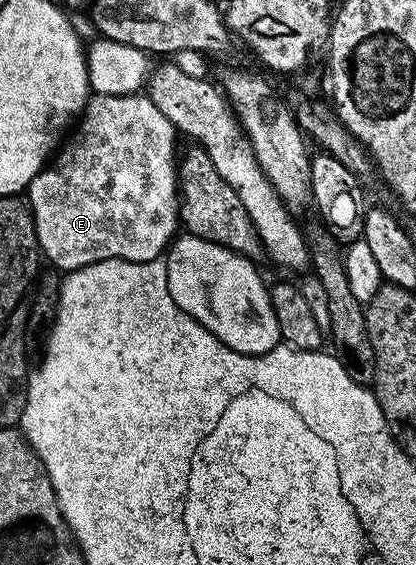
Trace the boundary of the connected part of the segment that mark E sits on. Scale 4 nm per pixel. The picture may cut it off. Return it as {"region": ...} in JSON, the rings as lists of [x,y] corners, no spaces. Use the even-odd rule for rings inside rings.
{"region":[[[133,95],[131,97],[97,97],[93,96],[89,100],[82,116],[79,118],[80,138],[76,141],[76,146],[72,149],[72,154],[68,157],[68,162],[61,167],[57,173],[45,171],[32,182],[30,194],[32,193],[32,205],[30,212],[36,224],[36,234],[40,244],[41,254],[56,269],[64,269],[65,274],[88,271],[91,265],[100,265],[103,261],[129,261],[129,266],[144,267],[155,257],[160,257],[173,244],[172,236],[176,233],[176,228],[181,228],[180,202],[182,200],[178,188],[178,149],[176,153],[176,140],[178,134],[176,128],[154,107],[154,103],[147,95]]]}

